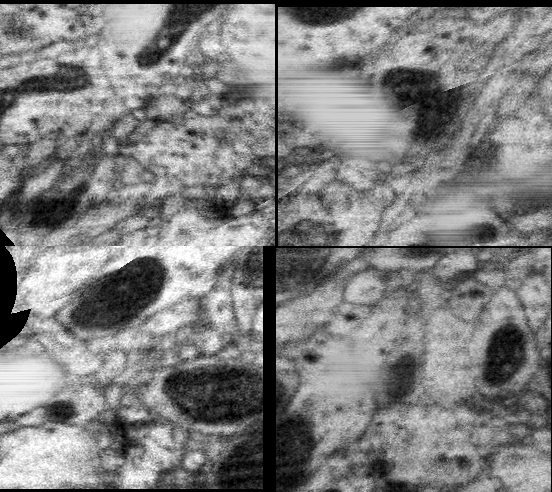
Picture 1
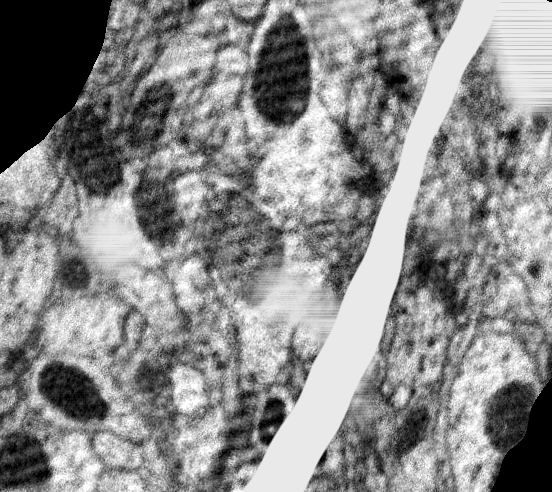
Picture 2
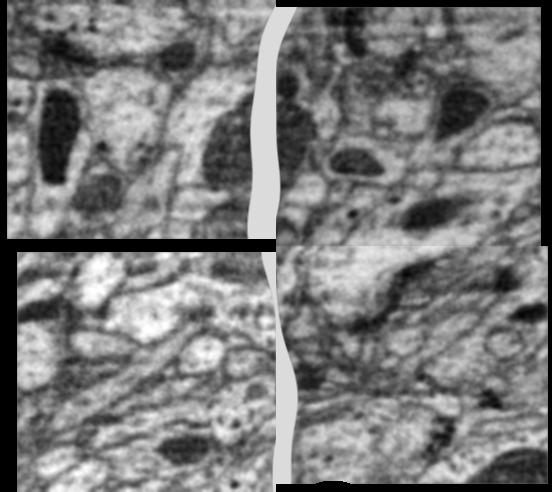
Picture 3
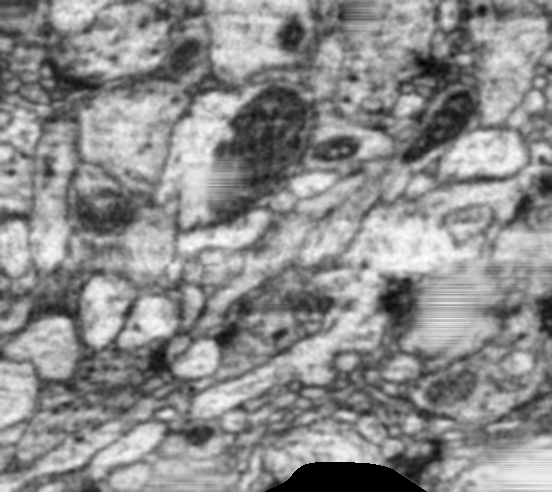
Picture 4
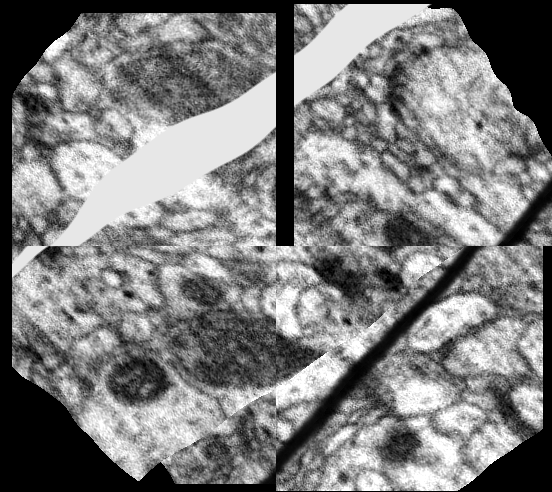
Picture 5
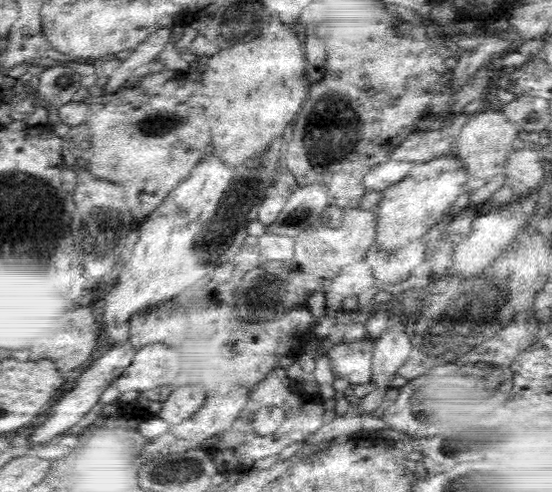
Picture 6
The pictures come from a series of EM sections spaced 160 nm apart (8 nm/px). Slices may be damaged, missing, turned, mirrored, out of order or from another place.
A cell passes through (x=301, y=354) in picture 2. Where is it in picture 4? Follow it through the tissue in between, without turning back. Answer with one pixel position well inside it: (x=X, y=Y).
(x=203, y=358)

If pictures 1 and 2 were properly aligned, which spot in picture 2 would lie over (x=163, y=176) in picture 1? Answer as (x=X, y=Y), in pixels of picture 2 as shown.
(x=382, y=172)

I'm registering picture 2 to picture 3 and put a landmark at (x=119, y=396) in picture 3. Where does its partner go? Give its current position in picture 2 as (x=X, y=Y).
(x=365, y=448)

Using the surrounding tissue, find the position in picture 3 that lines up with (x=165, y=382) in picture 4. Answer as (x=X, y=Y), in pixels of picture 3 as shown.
(x=163, y=394)

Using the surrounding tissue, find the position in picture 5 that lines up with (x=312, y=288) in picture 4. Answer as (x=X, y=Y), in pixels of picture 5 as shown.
(x=308, y=234)

